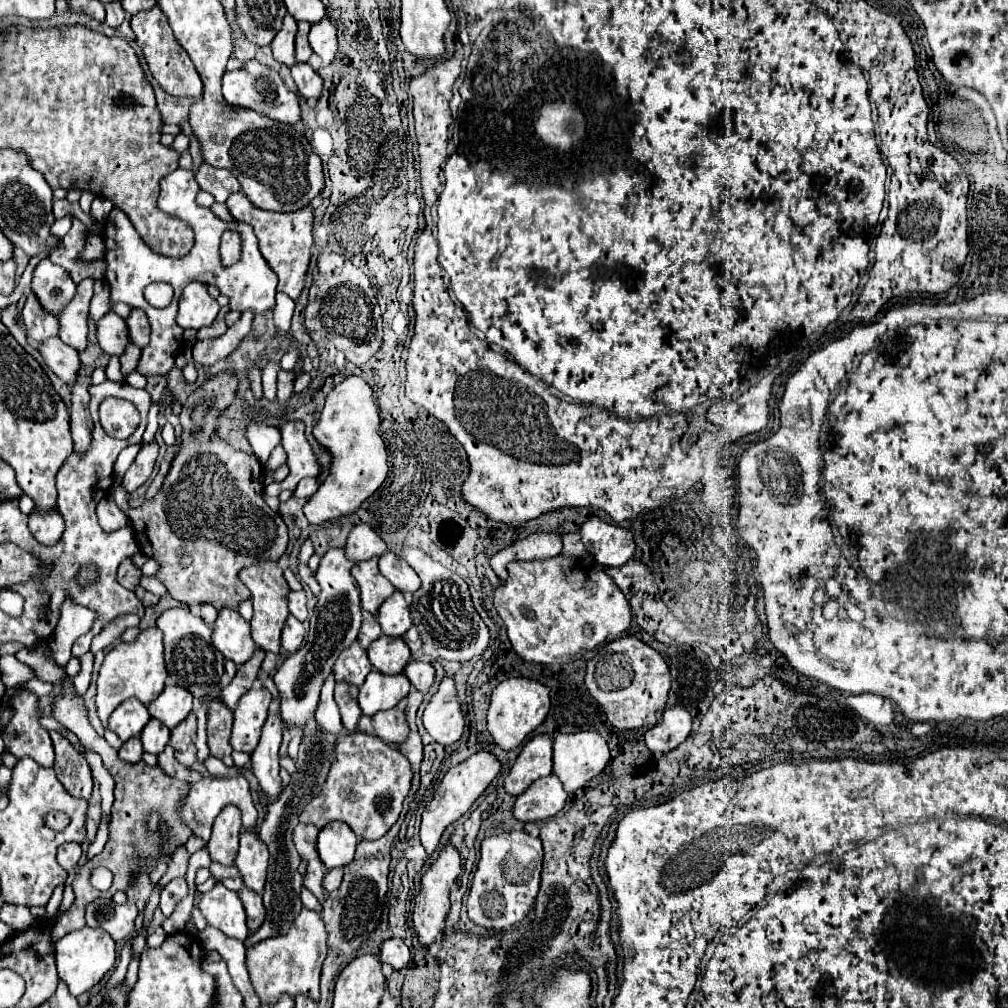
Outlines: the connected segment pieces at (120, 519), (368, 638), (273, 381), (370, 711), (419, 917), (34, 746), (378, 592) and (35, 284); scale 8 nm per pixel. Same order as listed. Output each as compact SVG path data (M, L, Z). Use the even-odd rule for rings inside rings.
M105 496L99 504L97 504L97 518L99 518L99 526L101 528L123 528L127 524L127 514L115 504L115 500L111 496Z
M363 612L363 626L361 626L361 632L359 632L359 644L361 644L361 648L363 650L367 650L369 648L369 644L373 642L373 640L377 640L381 636L381 626L379 626L379 622L371 616L371 614L365 614Z
M269 360L269 364L263 368L263 394L265 398L273 400L275 392L277 392L277 372L279 372L279 362L277 360Z
M371 670L359 688L359 706L363 714L373 716L381 710L391 710L397 706L399 700L403 700L411 690L411 682L405 674L381 674L377 670Z
M447 842L441 848L437 860L421 876L421 890L419 890L417 898L415 898L415 908L413 908L411 920L413 920L413 926L415 926L417 934L419 934L419 942L425 944L425 946L429 946L437 938L437 934L445 928L445 916L449 912L449 888L457 880L459 872L461 872L459 850L451 842Z
M19 692L13 700L15 714L3 732L5 750L15 758L33 758L41 766L53 766L55 750L51 736L39 726L37 696L31 692Z
M377 558L355 564L351 568L351 576L357 580L357 584L361 588L361 606L363 606L363 610L377 616L379 606L383 604L383 600L389 598L395 592L391 582L385 576L381 576L381 572L377 568Z
M49 258L41 260L33 270L31 290L35 292L39 304L53 316L61 316L65 306L73 300L77 292L77 284L69 276L69 272Z

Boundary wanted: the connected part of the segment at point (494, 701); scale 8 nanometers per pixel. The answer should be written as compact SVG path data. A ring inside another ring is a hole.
M507 678L499 682L491 694L491 704L487 710L487 728L503 750L513 750L545 720L549 712L549 688L537 680L529 678Z

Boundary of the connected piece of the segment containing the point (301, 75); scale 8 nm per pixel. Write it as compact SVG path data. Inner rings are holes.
M293 64L291 76L297 84L299 96L303 98L319 98L323 90L323 78L309 64Z

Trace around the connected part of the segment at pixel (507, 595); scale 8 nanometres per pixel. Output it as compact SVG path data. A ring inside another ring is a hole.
M559 554L559 556L547 558L547 560L513 560L513 562L509 562L507 572L509 572L509 574L507 574L507 580L501 582L501 584L495 588L493 604L495 604L499 616L501 616L503 622L505 622L507 636L509 636L509 640L511 640L513 650L517 652L519 658L523 658L523 660L527 660L527 662L537 662L537 664L565 664L571 662L575 659L575 656L581 654L581 652L595 650L595 648L599 648L599 646L603 646L603 644L607 644L607 642L611 642L611 640L615 640L615 638L625 636L625 632L627 632L629 626L631 626L631 610L629 610L631 604L629 604L627 596L621 592L621 588L613 582L613 578L611 578L609 574L605 574L605 570L603 570L603 568L593 560L593 556L589 556L589 554L585 554L585 556L581 556L581 558Z

